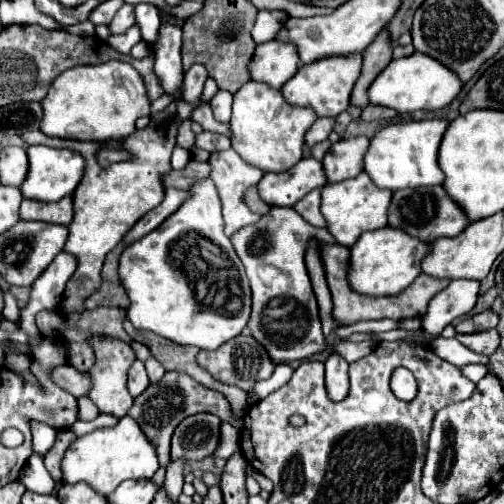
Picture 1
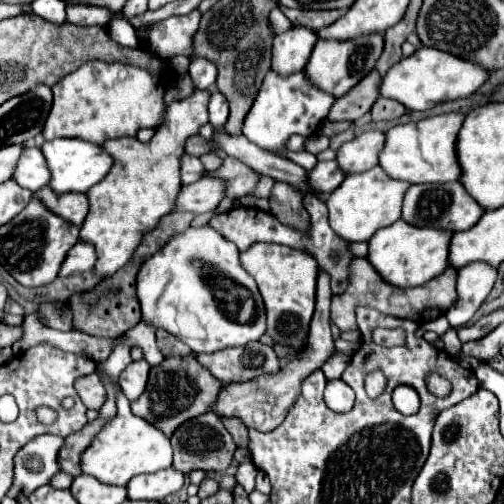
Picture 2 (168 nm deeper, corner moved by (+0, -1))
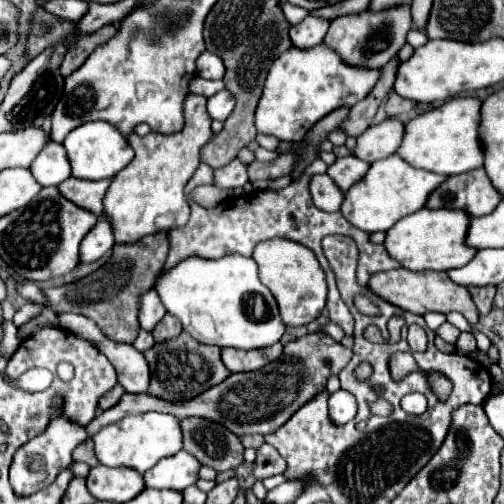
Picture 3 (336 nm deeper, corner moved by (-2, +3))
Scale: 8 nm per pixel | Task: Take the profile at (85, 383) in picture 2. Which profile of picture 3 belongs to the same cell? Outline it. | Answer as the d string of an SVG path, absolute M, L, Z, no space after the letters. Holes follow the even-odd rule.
M115 385L115 389L107 391L107 393L99 399L99 407L101 407L101 409L109 409L109 407L113 407L113 405L121 399L123 393L125 393L125 389L123 389L121 385Z

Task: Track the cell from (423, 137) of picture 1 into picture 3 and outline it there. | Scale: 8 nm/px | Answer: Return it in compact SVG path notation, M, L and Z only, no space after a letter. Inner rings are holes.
M455 97L443 103L439 109L427 111L409 123L405 123L405 135L397 149L397 155L411 167L425 169L439 175L459 175L483 165L483 151L477 137L481 99Z

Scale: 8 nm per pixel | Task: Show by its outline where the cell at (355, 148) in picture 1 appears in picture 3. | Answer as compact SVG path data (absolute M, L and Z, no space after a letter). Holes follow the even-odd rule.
M385 119L377 125L371 125L365 133L357 137L353 155L367 163L385 159L395 153L401 137L403 137L403 123L397 119Z

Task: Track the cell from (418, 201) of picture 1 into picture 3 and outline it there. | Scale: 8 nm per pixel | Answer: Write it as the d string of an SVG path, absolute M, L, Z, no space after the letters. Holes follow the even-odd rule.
M473 169L461 175L447 177L427 197L427 209L461 209L469 217L491 213L501 201L483 169Z

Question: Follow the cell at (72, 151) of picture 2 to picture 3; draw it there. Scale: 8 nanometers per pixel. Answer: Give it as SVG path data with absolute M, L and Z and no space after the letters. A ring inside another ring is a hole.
M89 121L83 127L73 129L65 137L63 147L67 151L71 175L77 179L89 179L89 181L111 179L133 159L133 149L127 145L127 139L119 135L117 129L107 121Z

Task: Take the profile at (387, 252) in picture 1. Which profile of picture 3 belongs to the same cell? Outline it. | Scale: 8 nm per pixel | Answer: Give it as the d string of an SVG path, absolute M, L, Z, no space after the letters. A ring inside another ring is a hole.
M419 209L401 221L397 221L385 237L385 249L391 259L395 259L403 269L425 273L425 271L449 271L467 265L475 255L475 249L465 245L465 235L469 227L467 215L455 213L455 209Z

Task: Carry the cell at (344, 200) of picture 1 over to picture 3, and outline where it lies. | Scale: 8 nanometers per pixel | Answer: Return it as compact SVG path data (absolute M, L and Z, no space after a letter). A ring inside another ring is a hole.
M391 155L387 159L371 163L365 177L359 179L357 183L353 183L349 187L349 191L345 191L341 215L347 217L347 221L351 225L355 225L357 229L363 229L367 233L387 231L401 217L421 209L423 201L427 199L427 193L431 189L435 189L435 185L439 185L443 179L445 179L443 175L435 175L435 173L415 169L415 167L407 165L401 157Z

